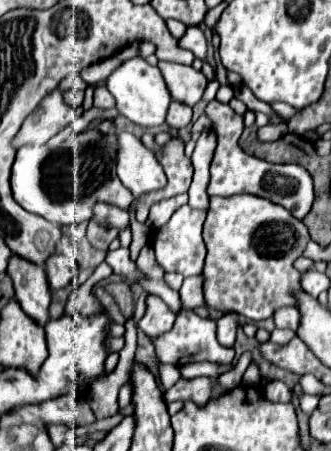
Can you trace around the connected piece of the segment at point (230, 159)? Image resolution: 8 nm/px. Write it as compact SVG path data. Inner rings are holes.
M212 100L204 114L210 118L212 128L218 136L218 144L210 164L210 182L208 182L208 196L234 196L234 194L256 194L268 198L280 206L284 206L292 216L304 218L314 202L314 188L312 178L304 168L298 164L266 164L266 160L246 154L238 146L239 138L244 130L244 118L236 114L228 104Z

